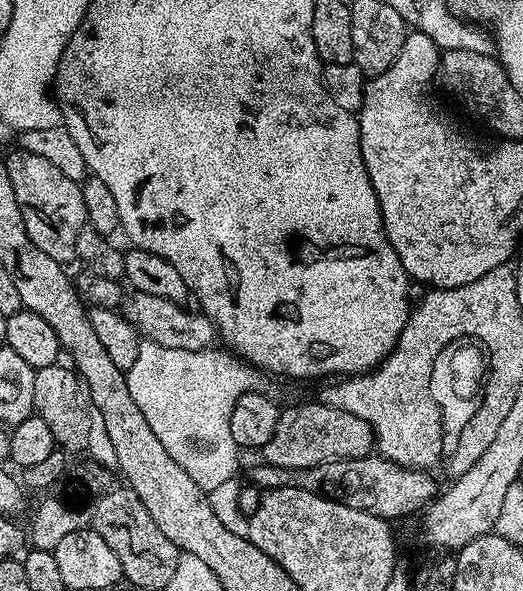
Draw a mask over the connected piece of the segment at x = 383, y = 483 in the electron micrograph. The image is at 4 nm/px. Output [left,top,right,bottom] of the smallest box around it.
[247,453,438,521]

